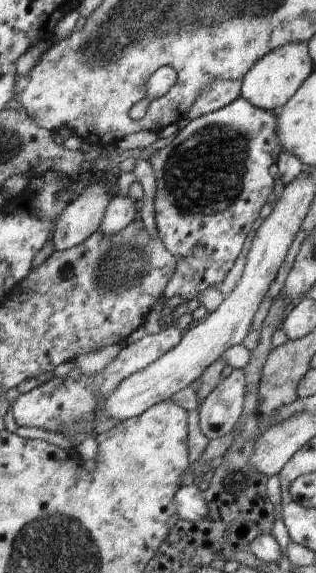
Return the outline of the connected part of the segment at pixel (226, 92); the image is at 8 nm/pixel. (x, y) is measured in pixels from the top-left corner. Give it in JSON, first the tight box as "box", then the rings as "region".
{"box":[185,79,242,119],"region":[[[226,79],[212,81],[196,97],[185,118],[196,119],[231,104],[236,98],[240,97],[241,89],[242,83],[240,81],[232,79],[228,79],[228,81]]]}

